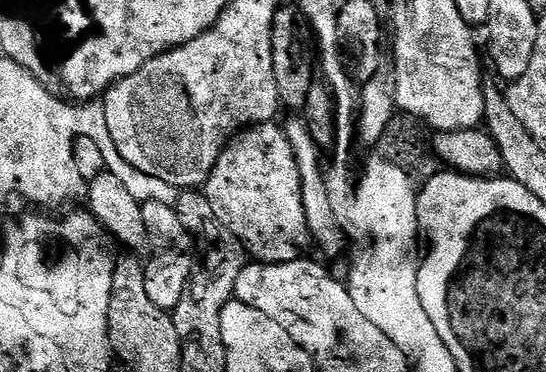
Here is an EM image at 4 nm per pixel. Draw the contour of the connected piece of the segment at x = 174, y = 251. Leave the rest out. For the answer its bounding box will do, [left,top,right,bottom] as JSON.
[140,202,194,313]

